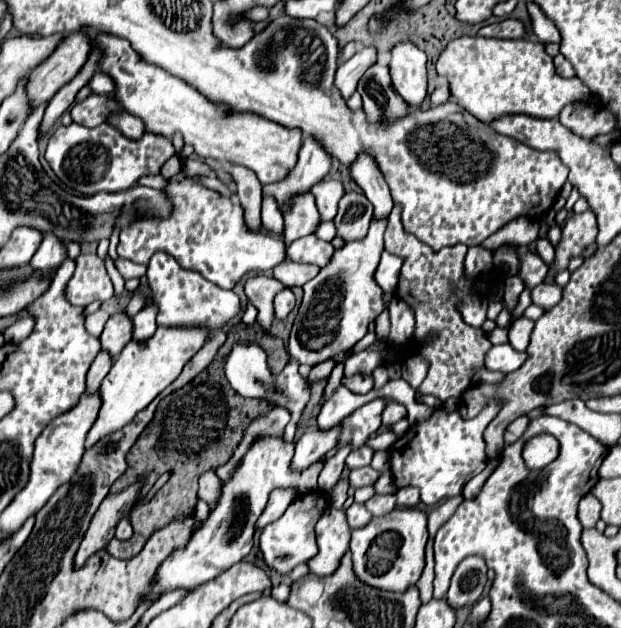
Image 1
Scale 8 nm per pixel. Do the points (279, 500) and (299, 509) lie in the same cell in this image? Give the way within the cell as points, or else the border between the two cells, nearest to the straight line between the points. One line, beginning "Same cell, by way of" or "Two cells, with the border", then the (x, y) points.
Two cells, with the border (260, 530), (269, 525), (269, 523), (279, 519), (299, 493)

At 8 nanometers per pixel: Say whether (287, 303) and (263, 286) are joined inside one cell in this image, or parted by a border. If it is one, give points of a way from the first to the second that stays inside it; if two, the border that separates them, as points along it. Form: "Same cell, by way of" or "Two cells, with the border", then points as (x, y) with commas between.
Two cells, with the border (274, 318), (273, 300), (275, 298), (275, 295), (279, 293), (279, 291), (282, 291), (284, 288)

